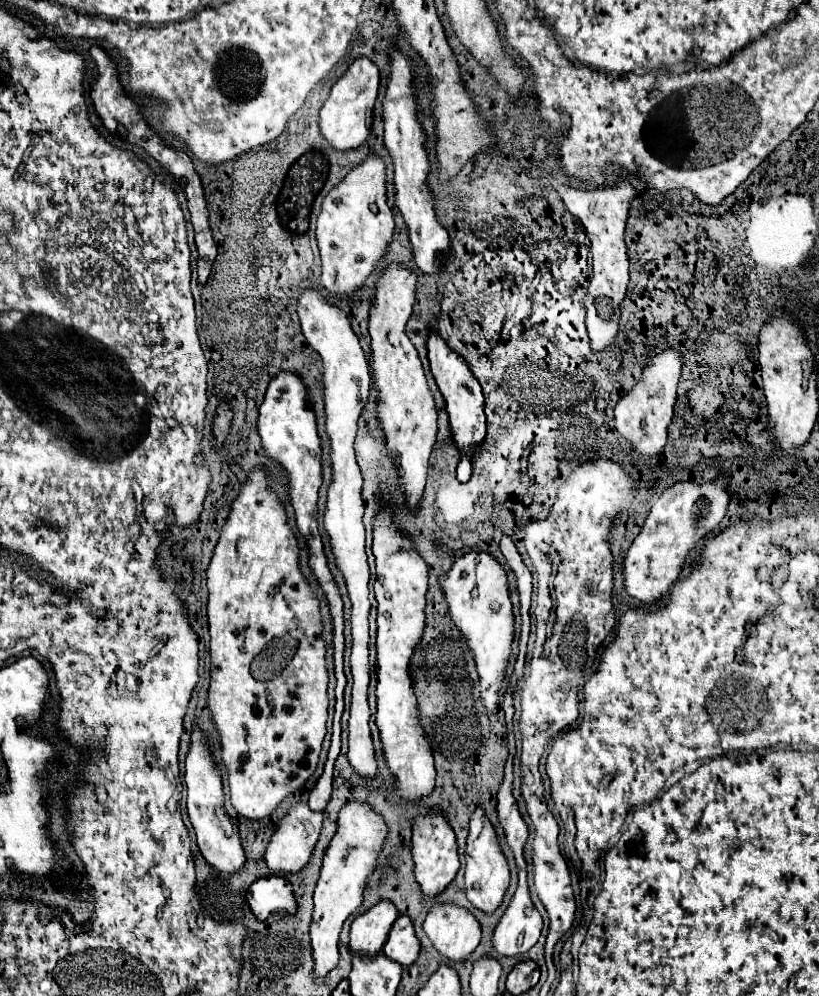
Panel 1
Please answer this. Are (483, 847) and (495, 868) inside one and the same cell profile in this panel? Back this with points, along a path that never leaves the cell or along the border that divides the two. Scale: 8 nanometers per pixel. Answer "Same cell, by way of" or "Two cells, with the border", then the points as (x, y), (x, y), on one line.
Same cell, by way of (492, 856)

